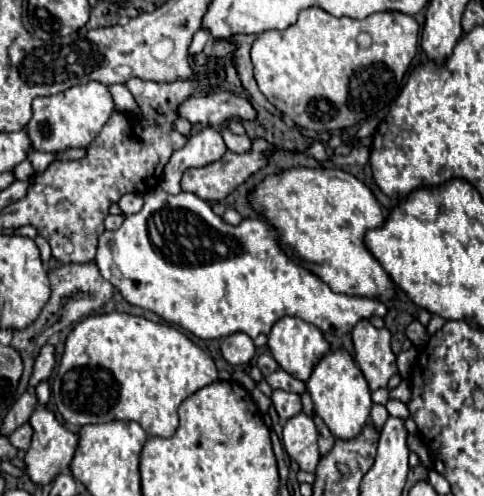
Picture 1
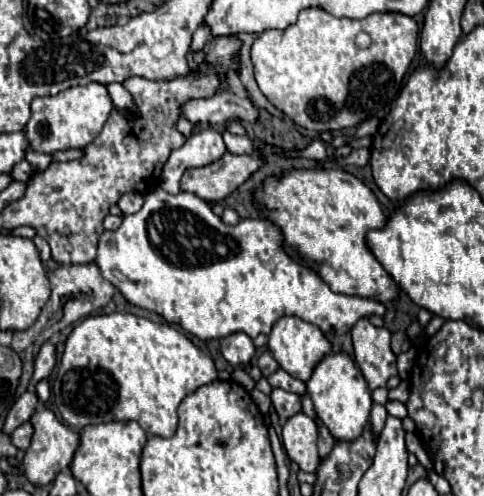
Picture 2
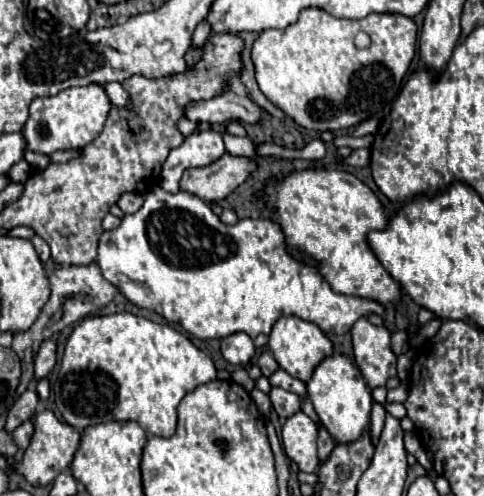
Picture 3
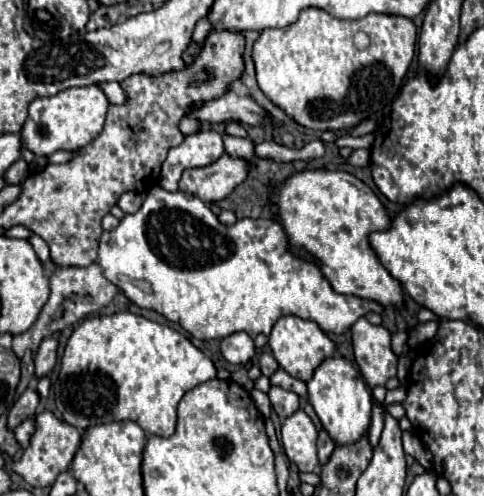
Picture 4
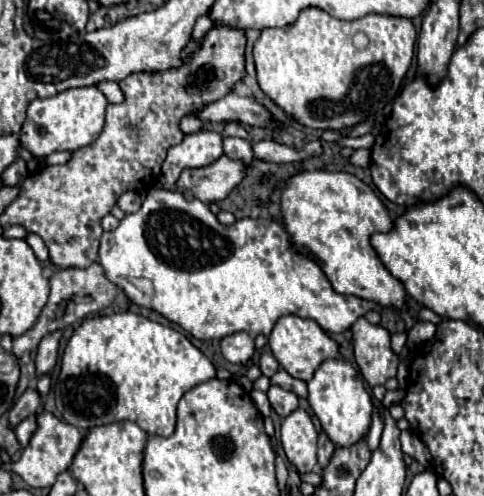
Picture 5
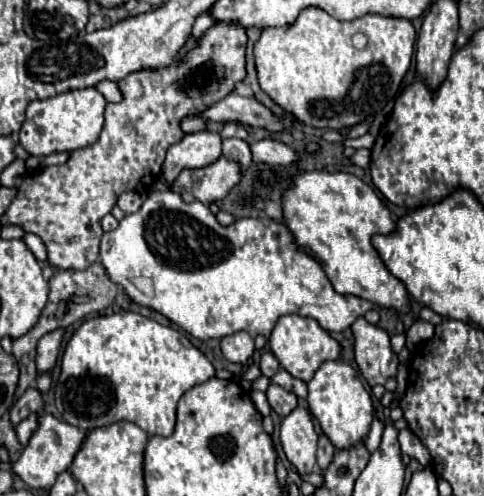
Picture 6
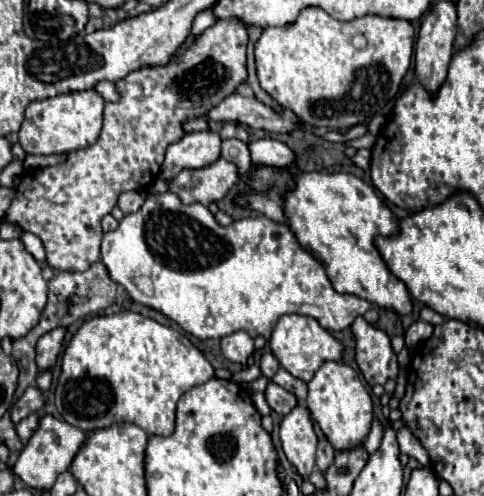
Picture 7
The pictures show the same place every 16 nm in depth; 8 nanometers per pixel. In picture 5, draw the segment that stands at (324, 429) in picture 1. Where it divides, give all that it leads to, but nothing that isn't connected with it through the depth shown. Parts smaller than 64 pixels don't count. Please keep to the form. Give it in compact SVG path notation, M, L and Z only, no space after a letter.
M322 430L320 436L318 436L318 464L320 464L320 466L326 466L326 464L328 464L334 448L336 448L336 446L332 444L332 440L328 440L328 434Z

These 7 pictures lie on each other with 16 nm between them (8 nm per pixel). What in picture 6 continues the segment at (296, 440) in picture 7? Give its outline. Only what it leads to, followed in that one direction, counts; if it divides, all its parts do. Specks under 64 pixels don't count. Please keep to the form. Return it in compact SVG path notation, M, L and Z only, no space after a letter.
M298 406L284 418L280 426L280 442L286 458L298 468L298 474L310 474L316 468L318 434L304 406Z

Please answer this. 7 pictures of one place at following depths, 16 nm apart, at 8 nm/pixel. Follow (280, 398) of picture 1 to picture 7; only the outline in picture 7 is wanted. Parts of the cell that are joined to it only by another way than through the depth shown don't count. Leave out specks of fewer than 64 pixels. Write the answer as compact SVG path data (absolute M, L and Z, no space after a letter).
M274 382L268 384L268 388L266 388L264 394L266 394L266 400L268 400L268 404L272 406L272 410L274 410L276 414L280 414L280 416L286 416L288 412L292 412L292 408L298 404L294 394L290 394L288 390L280 388L280 386L274 384Z

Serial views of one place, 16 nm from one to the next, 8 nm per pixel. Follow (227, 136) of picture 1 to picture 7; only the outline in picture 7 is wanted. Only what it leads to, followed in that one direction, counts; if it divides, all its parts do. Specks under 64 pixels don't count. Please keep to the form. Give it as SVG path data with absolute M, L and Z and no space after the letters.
M236 138L224 140L224 142L222 142L222 156L224 156L226 160L230 160L230 162L238 164L240 174L244 174L244 172L252 166L248 144L246 144L246 142L242 142L242 140L236 140Z

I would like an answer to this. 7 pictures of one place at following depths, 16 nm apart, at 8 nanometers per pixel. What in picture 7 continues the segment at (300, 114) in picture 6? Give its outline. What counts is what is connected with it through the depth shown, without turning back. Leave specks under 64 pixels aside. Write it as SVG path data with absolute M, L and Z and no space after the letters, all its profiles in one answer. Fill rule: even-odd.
M304 8L294 24L264 28L254 48L262 90L282 108L296 112L314 128L352 128L382 112L398 90L414 54L414 28L408 20L368 14L340 22L322 8ZM364 34L368 46L356 50L352 36Z

